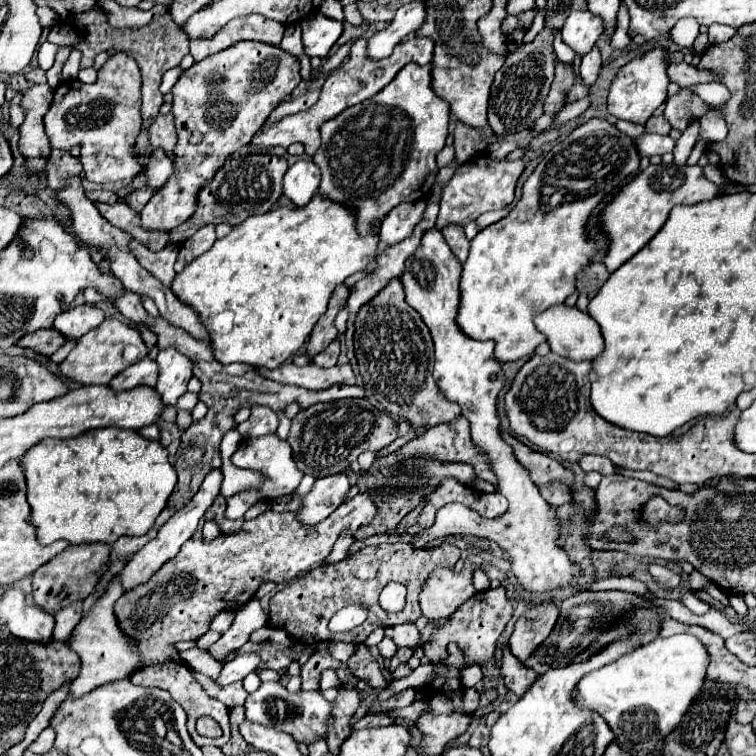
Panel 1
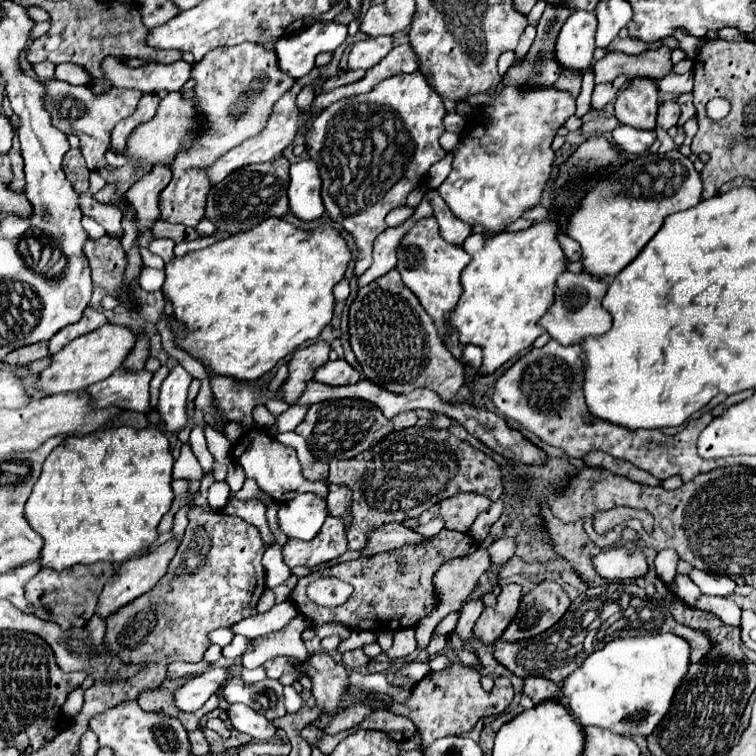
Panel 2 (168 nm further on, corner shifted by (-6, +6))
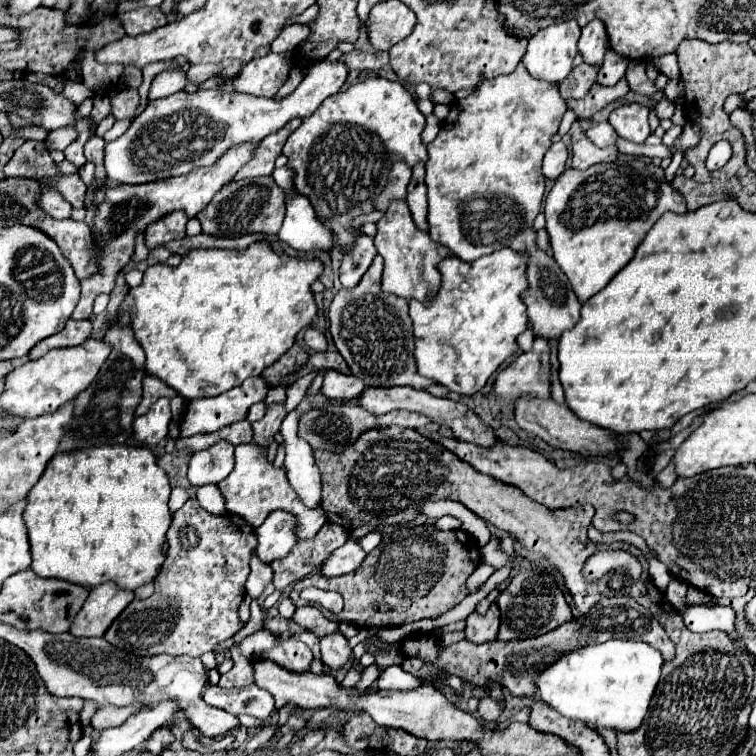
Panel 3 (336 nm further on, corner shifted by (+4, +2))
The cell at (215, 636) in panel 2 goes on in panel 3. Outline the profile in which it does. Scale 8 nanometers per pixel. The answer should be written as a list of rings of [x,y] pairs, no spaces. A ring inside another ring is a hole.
[[[261,628],[259,632],[255,632],[255,634],[251,634],[251,636],[245,638],[245,642],[241,644],[241,650],[243,650],[245,656],[249,656],[249,658],[253,658],[253,656],[255,656],[255,658],[261,658],[261,652],[263,652],[263,650],[269,650],[273,644],[275,644],[273,632]]]

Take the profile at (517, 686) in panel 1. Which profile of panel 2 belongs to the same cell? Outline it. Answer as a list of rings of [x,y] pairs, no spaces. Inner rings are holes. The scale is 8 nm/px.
[[[529,676],[527,680],[523,680],[523,692],[535,704],[539,704],[539,702],[543,702],[547,698],[559,698],[561,702],[565,702],[565,698],[561,694],[561,688],[555,682],[547,680],[547,678],[539,678],[539,676]]]

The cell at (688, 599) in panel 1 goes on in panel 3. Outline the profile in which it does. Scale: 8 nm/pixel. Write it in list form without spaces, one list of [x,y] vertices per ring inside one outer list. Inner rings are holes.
[[[641,550],[641,552],[643,552],[643,556],[645,556],[645,560],[649,562],[649,574],[651,574],[653,584],[655,584],[659,590],[665,590],[667,584],[671,582],[671,574],[669,574],[669,570],[667,570],[659,560],[655,560],[647,550]]]

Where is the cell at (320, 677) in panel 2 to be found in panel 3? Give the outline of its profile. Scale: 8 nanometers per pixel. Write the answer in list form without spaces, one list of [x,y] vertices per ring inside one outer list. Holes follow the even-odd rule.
[[[277,634],[277,644],[271,650],[263,652],[263,656],[281,664],[283,668],[287,668],[291,672],[309,670],[309,664],[311,664],[311,658],[313,658],[311,650],[303,642],[299,642],[295,638],[283,640],[283,638],[279,638],[279,634]]]

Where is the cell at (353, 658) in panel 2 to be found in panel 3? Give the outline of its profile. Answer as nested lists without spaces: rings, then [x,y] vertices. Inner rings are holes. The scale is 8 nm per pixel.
[[[335,630],[333,634],[321,638],[321,662],[329,668],[329,670],[339,670],[347,658],[351,654],[351,646],[347,642],[347,638]]]

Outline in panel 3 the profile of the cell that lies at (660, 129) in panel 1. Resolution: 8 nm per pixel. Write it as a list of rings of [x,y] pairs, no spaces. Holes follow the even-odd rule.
[[[661,98],[661,100],[657,102],[655,112],[657,112],[659,118],[671,118],[673,112],[675,112],[675,102],[669,100],[669,98]]]

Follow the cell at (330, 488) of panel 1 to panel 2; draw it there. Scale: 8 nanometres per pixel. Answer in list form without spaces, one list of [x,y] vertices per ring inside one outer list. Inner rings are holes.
[[[305,492],[281,504],[279,526],[289,538],[311,540],[321,530],[327,516],[329,512],[325,508],[325,500],[321,496]]]

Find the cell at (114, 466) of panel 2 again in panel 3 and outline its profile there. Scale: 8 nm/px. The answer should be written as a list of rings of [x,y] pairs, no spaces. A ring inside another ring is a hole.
[[[93,446],[93,448],[87,448],[87,450],[77,450],[77,452],[65,452],[65,454],[57,454],[49,464],[47,464],[47,470],[45,474],[39,478],[39,482],[31,488],[31,492],[27,494],[27,508],[23,512],[23,520],[25,520],[25,526],[27,526],[27,532],[29,532],[29,546],[31,546],[31,552],[33,552],[33,564],[31,564],[31,570],[41,576],[41,578],[59,578],[59,580],[67,580],[71,584],[81,584],[83,588],[95,588],[103,582],[115,582],[117,588],[121,590],[135,590],[147,582],[151,582],[159,570],[163,568],[163,544],[165,544],[165,534],[169,530],[169,524],[171,524],[171,512],[169,512],[169,492],[171,492],[171,486],[169,486],[169,480],[167,480],[167,474],[163,468],[157,466],[155,462],[155,456],[151,454],[151,450],[147,448],[133,448],[133,446]]]

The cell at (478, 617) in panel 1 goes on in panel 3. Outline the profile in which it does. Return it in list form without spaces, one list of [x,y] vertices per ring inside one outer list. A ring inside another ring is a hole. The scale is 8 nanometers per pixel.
[[[495,604],[487,610],[487,614],[481,616],[481,614],[473,612],[467,618],[465,634],[467,634],[467,640],[473,644],[483,644],[483,642],[495,640],[497,630],[499,630],[499,608]]]

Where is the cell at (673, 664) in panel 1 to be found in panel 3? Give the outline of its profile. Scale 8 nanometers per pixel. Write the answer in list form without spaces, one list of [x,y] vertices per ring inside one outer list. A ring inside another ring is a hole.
[[[609,640],[605,644],[585,644],[555,660],[537,676],[537,696],[559,714],[581,720],[591,728],[633,730],[647,714],[651,696],[661,676],[661,654],[643,642]]]

